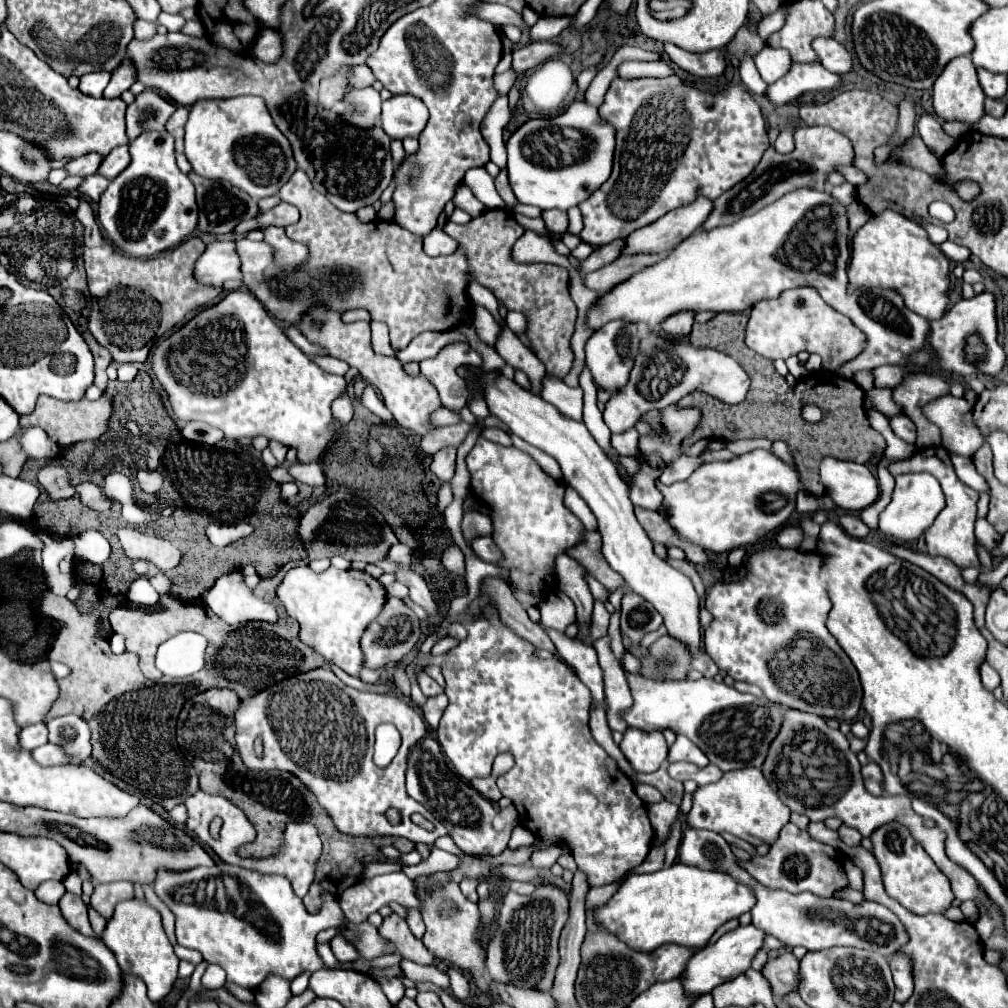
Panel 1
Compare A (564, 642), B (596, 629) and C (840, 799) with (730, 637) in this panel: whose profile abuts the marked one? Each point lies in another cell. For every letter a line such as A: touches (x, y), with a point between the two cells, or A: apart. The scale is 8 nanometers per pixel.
A: apart
B: apart
C: touches (805, 712)

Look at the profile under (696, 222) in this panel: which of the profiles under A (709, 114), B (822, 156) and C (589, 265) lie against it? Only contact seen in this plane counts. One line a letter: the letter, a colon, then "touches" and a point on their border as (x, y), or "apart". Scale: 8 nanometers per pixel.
A: touches (669, 211)
B: touches (709, 215)
C: touches (624, 246)

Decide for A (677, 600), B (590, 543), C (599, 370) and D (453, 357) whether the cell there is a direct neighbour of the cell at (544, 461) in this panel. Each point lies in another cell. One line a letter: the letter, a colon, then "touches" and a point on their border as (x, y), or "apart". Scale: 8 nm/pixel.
A: touches (542, 451)
B: apart
C: apart
D: apart

